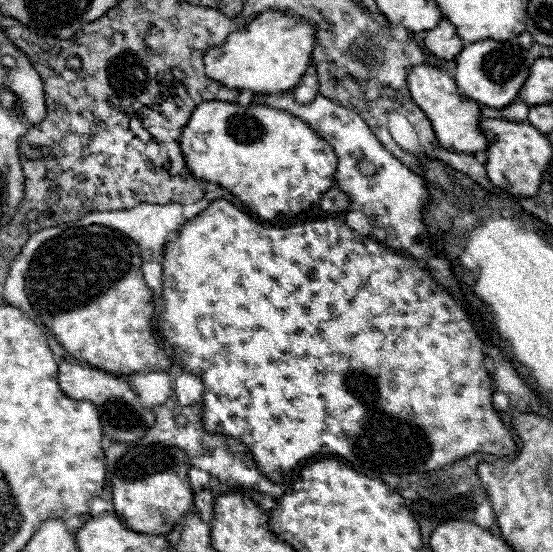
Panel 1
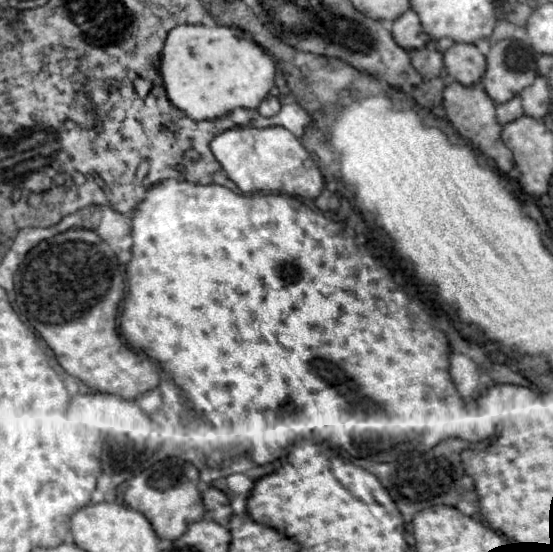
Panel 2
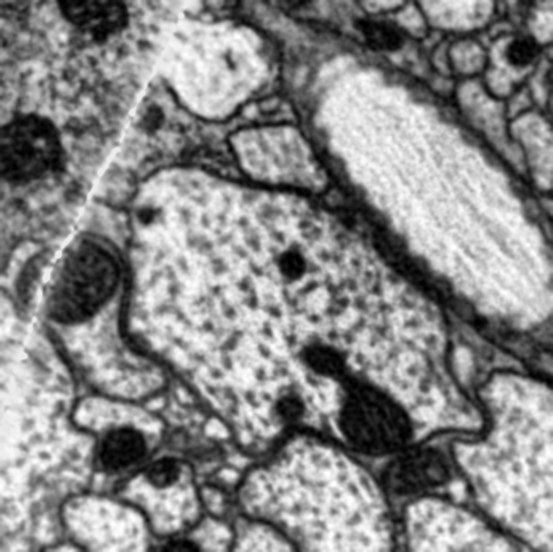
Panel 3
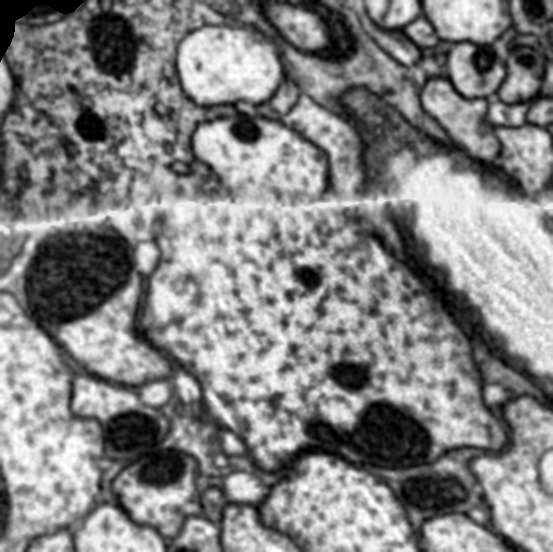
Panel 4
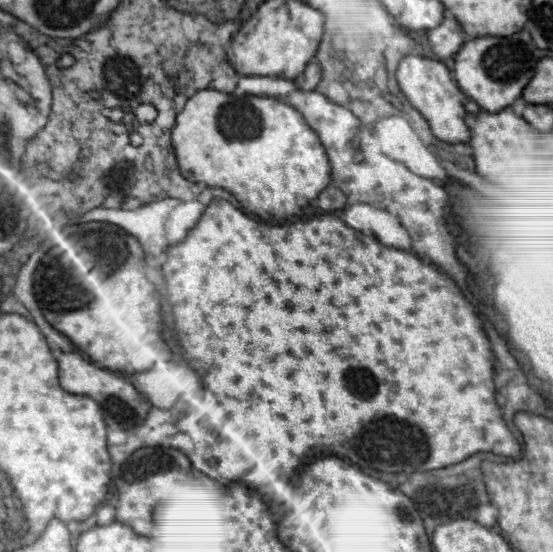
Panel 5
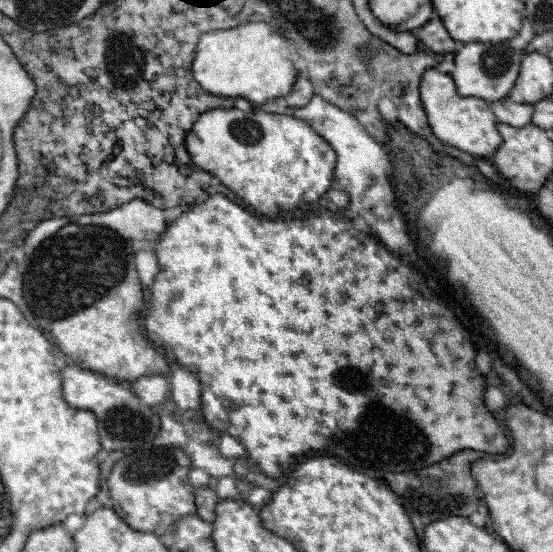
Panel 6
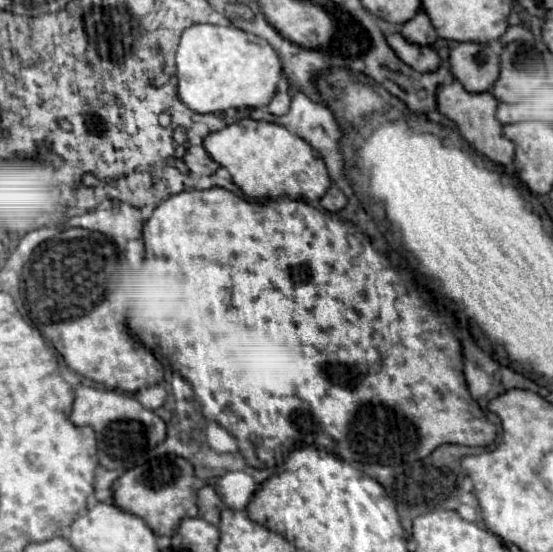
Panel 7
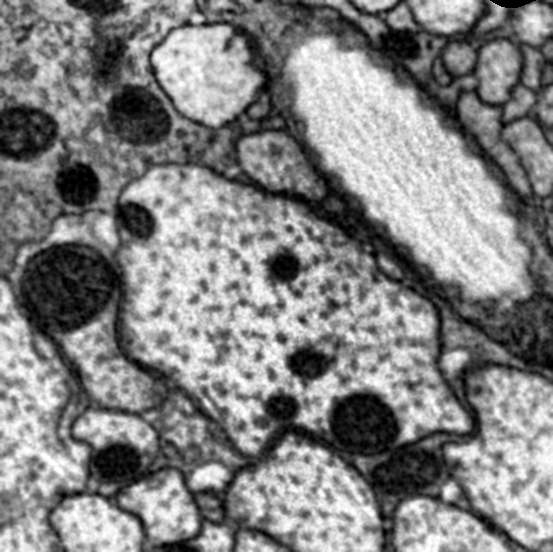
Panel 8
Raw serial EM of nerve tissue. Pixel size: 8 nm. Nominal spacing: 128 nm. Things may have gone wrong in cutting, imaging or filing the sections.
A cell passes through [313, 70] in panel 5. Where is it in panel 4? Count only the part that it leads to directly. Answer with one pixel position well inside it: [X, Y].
[287, 95]

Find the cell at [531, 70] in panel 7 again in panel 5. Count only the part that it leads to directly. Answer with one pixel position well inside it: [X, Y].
[551, 80]

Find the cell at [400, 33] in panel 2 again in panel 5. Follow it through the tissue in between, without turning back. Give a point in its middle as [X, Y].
[446, 40]

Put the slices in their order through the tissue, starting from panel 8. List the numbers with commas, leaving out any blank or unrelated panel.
8, 3, 2, 7, 4, 6, 1, 5

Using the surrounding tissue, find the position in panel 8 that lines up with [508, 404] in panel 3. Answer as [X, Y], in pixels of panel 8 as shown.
[506, 409]

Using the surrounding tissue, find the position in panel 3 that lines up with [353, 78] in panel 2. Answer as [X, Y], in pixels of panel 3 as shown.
[360, 73]

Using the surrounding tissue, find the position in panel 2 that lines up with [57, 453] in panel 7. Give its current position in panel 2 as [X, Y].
[62, 453]

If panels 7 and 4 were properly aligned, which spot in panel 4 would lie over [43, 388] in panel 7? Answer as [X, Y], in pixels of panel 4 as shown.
[48, 388]

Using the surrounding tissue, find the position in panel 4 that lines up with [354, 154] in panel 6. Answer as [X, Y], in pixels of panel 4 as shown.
[349, 154]

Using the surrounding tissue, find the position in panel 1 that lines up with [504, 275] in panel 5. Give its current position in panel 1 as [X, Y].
[508, 279]

